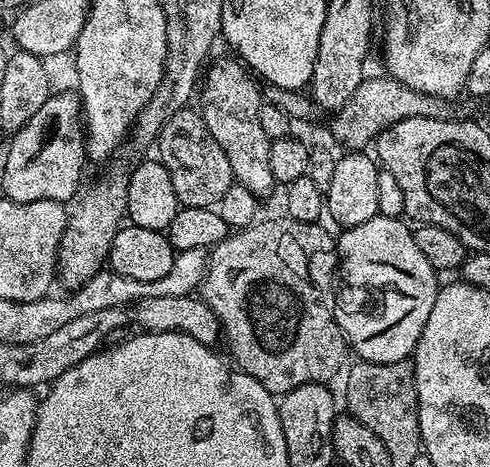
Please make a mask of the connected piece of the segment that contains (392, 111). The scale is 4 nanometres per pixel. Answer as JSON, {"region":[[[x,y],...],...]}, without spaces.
{"region":[[[367,76],[362,79],[360,88],[340,109],[333,111],[330,122],[330,130],[340,145],[346,146],[347,151],[362,152],[367,149],[366,145],[373,143],[378,135],[383,134],[389,126],[400,120],[409,118],[450,118],[453,115],[453,101],[444,98],[433,98],[427,94],[416,92],[396,79],[389,76],[373,78]]]}

